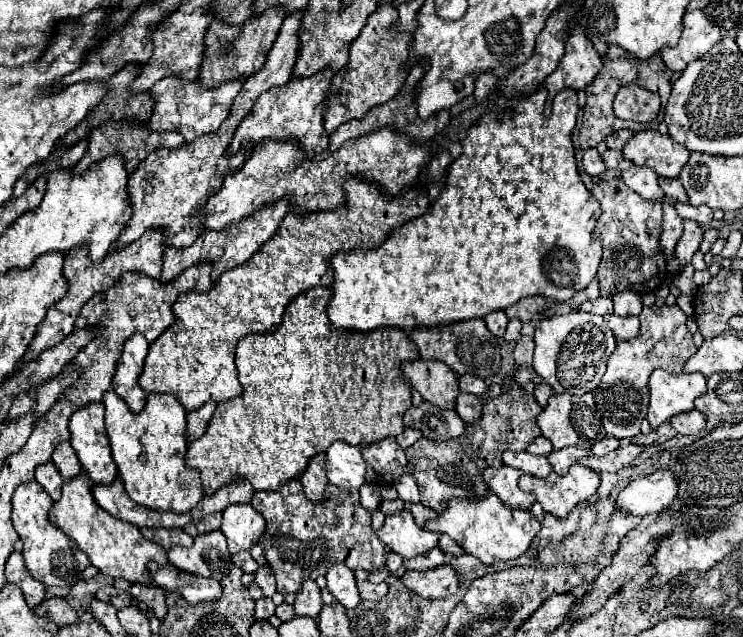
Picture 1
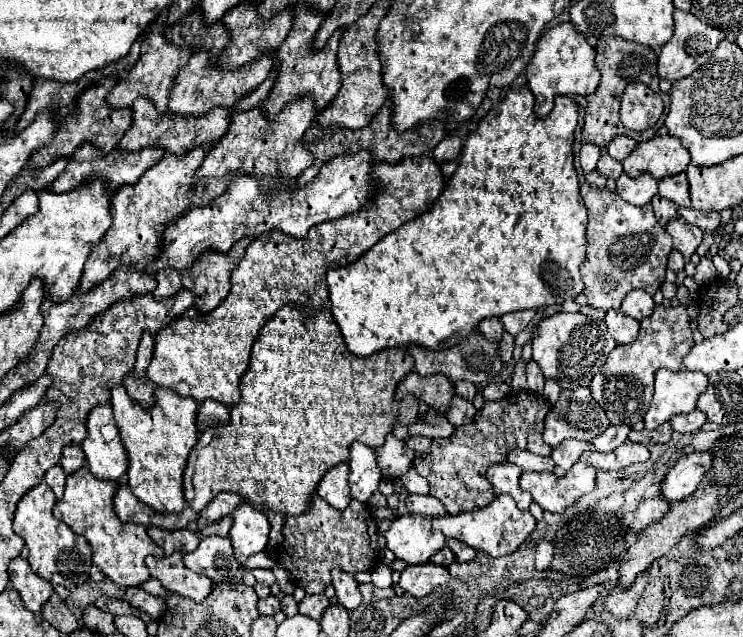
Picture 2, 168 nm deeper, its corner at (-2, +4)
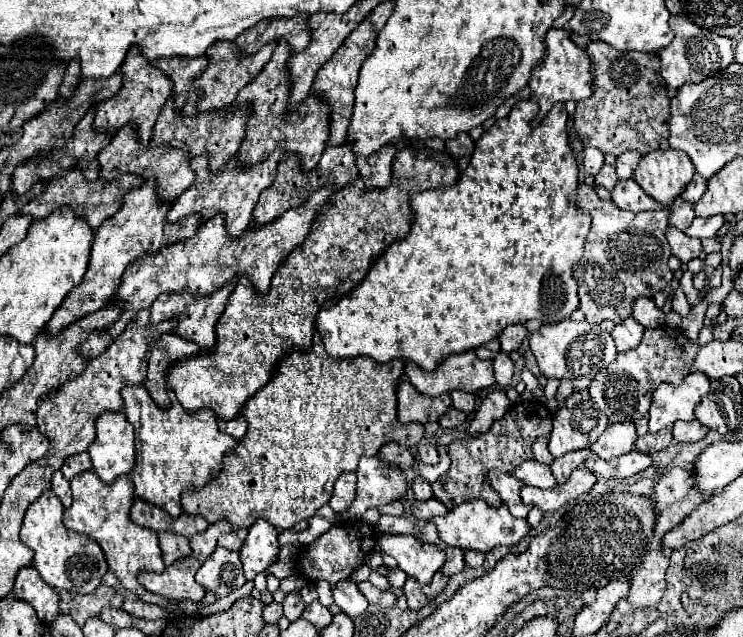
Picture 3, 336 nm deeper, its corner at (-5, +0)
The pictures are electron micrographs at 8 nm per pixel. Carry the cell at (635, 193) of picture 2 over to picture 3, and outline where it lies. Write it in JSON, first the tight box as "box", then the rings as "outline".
{"box":[612,179,664,213],"outline":[[[622,179],[622,181],[618,181],[616,187],[612,189],[612,201],[620,209],[632,211],[632,213],[664,209],[664,205],[658,203],[658,201],[654,201],[650,195],[646,195],[642,191],[642,187],[634,179]]]}

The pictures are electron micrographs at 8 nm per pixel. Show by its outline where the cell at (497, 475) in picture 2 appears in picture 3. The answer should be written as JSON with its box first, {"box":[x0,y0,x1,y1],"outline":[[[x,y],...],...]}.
{"box":[488,471,532,517],"outline":[[[490,471],[488,473],[488,481],[492,485],[492,489],[502,497],[502,501],[508,505],[510,513],[514,517],[526,517],[532,509],[532,505],[524,505],[520,501],[520,489],[524,487],[524,483],[520,479],[516,479],[510,473],[498,473],[498,471]]]}

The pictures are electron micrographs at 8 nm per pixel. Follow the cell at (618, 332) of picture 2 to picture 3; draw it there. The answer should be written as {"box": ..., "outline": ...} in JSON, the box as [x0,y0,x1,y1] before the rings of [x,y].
{"box":[612,317,644,351],"outline":[[[628,317],[624,319],[622,323],[618,323],[614,329],[612,329],[612,339],[616,343],[616,349],[618,351],[630,351],[630,349],[636,349],[640,345],[640,339],[644,335],[644,327]]]}

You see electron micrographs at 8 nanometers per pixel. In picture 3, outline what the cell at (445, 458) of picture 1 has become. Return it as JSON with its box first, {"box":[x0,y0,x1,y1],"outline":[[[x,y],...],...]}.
{"box":[432,399,552,509],"outline":[[[532,399],[532,401],[520,401],[520,407],[512,405],[508,409],[508,413],[502,419],[494,421],[486,433],[480,433],[476,437],[456,439],[450,445],[446,445],[446,451],[448,451],[452,463],[450,463],[448,473],[444,473],[438,481],[432,483],[434,497],[440,499],[448,509],[454,509],[456,505],[460,505],[464,501],[472,501],[472,499],[480,499],[480,497],[484,501],[488,501],[492,507],[498,507],[502,501],[488,485],[486,473],[490,469],[512,471],[522,461],[532,459],[534,457],[532,443],[536,441],[536,437],[542,437],[542,435],[550,437],[550,431],[552,431],[552,415],[542,401]]]}

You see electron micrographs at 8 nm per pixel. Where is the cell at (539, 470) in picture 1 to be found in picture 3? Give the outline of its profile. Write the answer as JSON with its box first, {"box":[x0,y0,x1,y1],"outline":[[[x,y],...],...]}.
{"box":[514,459,556,489],"outline":[[[528,459],[522,465],[518,465],[514,471],[514,477],[518,477],[526,485],[534,485],[540,489],[550,489],[556,485],[556,479],[550,471],[550,465],[538,463],[536,459]]]}

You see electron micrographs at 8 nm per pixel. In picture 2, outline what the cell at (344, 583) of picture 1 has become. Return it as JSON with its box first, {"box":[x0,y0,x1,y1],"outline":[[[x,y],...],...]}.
{"box":[331,569,361,611],"outline":[[[333,569],[333,571],[331,571],[331,577],[333,577],[333,587],[335,587],[335,597],[337,597],[337,601],[339,601],[345,609],[349,609],[349,611],[353,611],[355,607],[359,607],[359,603],[361,603],[361,593],[359,593],[359,589],[357,589],[355,577],[349,575],[349,573],[345,573],[345,571],[341,571],[341,569]]]}

